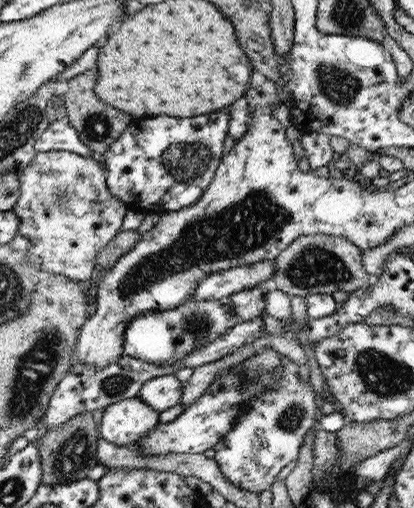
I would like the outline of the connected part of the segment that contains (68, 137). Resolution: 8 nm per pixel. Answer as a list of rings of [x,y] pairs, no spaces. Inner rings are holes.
[[[66,119],[47,124],[46,131],[34,145],[34,149],[37,152],[62,150],[77,153],[77,155],[85,157],[93,156],[93,150],[81,142],[79,134],[77,134],[74,128],[69,126]]]

